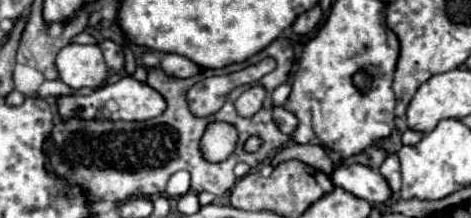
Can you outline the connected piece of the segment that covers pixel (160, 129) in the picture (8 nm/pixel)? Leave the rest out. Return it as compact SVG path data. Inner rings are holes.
M279 37L277 41L273 41L271 45L267 45L263 51L259 51L257 55L253 55L247 63L243 65L253 65L259 63L265 57L273 57L277 61L275 71L271 71L269 75L261 77L257 81L257 85L265 87L267 95L263 101L263 107L259 113L255 113L249 119L243 119L237 115L233 101L247 91L251 85L243 85L237 87L229 93L227 103L221 107L219 113L211 115L211 117L195 117L191 115L189 107L187 107L187 89L193 85L193 81L201 81L203 77L209 75L223 75L229 71L239 69L237 67L223 67L223 69L203 69L199 75L195 77L187 77L187 79L179 79L179 77L171 77L165 75L159 67L149 69L147 73L147 83L157 89L165 101L167 101L167 109L163 115L143 121L143 123L125 123L125 121L109 121L109 119L61 119L59 113L53 115L53 131L51 135L45 139L43 151L45 151L45 169L51 177L59 177L65 179L69 185L79 185L87 197L87 201L127 201L131 197L151 197L157 193L165 193L167 181L175 171L189 171L191 175L191 189L195 193L201 191L209 191L213 195L223 195L233 187L233 167L239 161L249 163L251 167L261 165L271 153L275 153L279 147L283 147L289 137L285 133L281 133L277 129L277 125L273 123L271 117L271 93L277 85L285 83L289 77L289 69L293 65L293 45L289 39ZM209 121L229 121L233 125L237 125L239 131L239 145L237 145L237 153L233 153L233 157L229 157L229 161L223 161L221 165L209 165L209 161L205 161L199 153L199 139L201 133L205 131L205 125ZM257 135L259 139L263 139L263 145L255 151L255 153L245 153L243 145L245 141Z

